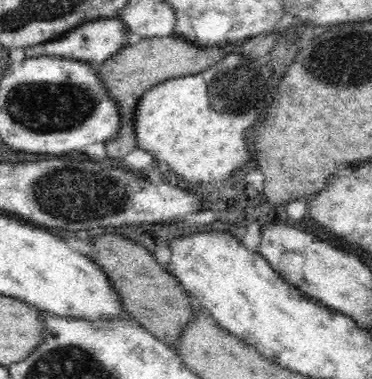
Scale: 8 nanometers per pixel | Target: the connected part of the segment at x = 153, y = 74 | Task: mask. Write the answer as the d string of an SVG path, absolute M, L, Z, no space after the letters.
M276 29L266 34L255 36L240 42L242 45L230 42L222 47L199 46L180 35L135 39L128 47L125 47L108 59L108 61L105 61L104 65L100 67L100 76L106 82L108 92L118 102L118 106L120 106L120 118L122 118L118 133L105 143L108 155L112 159L122 159L122 157L137 148L138 142L136 130L134 129L136 105L138 105L138 101L142 99L142 95L148 89L170 78L182 77L188 75L188 73L200 73L200 71L208 69L210 65L214 65L216 61L220 61L226 53L232 53L232 51L240 51L240 53L244 53L244 56L264 57L264 55L268 55L270 57L272 49L278 44L278 39L281 37L276 32Z

